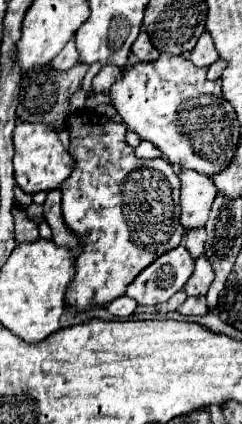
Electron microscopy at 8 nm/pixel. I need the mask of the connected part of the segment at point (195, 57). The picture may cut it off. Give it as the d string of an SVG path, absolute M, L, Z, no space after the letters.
M208 31L198 39L198 43L196 43L194 51L190 51L188 59L190 59L194 65L204 65L204 67L212 65L212 63L218 59L218 53L216 53L216 47L214 47L212 35L210 35Z

